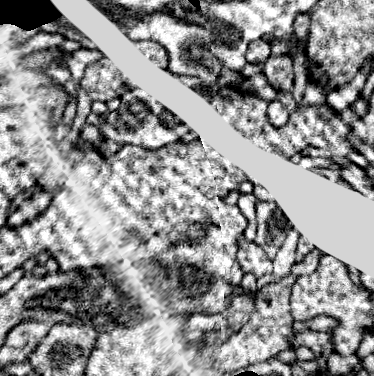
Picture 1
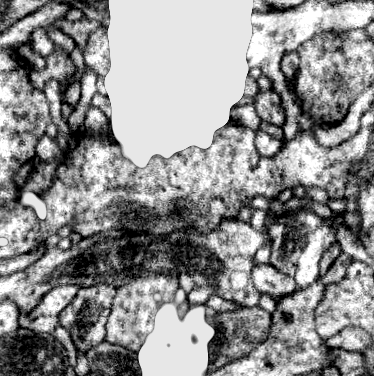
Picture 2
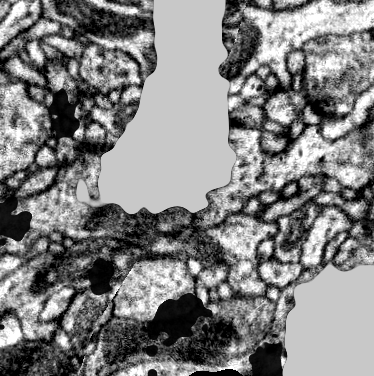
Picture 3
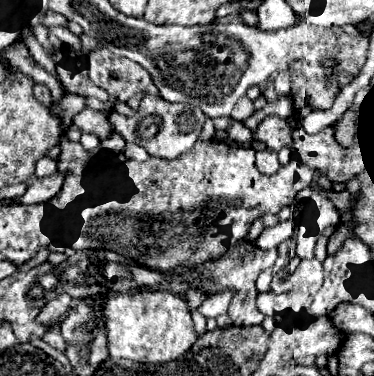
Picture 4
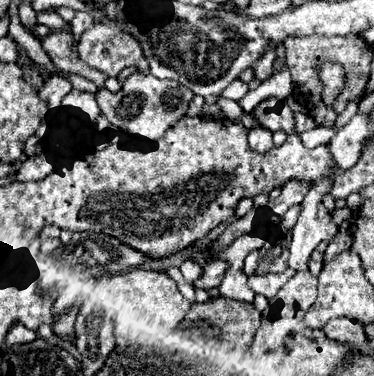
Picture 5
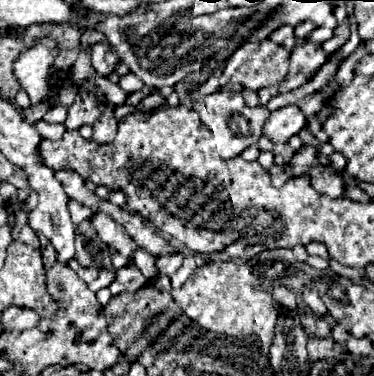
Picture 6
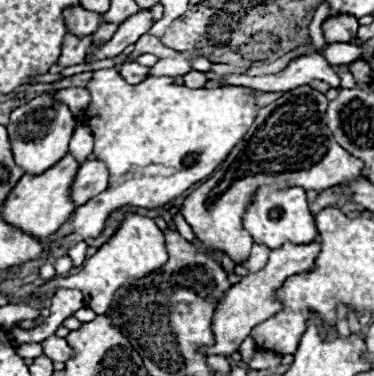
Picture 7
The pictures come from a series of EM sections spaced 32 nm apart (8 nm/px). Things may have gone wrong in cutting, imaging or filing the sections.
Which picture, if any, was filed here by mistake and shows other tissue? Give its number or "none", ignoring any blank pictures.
7

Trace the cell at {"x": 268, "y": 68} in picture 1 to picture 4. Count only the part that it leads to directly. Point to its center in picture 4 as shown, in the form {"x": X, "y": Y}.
{"x": 274, "y": 132}

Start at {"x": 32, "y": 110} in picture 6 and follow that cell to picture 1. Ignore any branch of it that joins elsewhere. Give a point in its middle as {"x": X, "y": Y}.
{"x": 349, "y": 24}

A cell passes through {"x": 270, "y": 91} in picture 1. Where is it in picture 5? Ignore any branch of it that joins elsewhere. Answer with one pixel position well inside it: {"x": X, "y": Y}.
{"x": 232, "y": 111}

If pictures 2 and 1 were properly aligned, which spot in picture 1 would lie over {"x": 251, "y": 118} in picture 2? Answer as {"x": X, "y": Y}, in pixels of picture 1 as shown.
{"x": 263, "y": 88}

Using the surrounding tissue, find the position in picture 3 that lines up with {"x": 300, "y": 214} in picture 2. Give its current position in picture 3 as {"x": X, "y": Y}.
{"x": 307, "y": 202}

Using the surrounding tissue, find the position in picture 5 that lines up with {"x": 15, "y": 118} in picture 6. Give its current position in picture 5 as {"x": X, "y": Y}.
{"x": 349, "y": 127}

